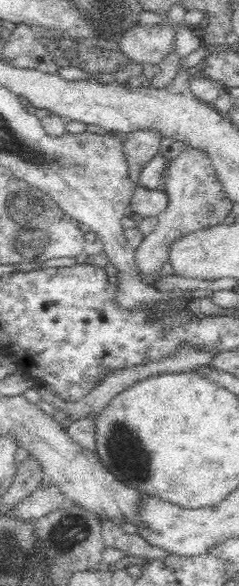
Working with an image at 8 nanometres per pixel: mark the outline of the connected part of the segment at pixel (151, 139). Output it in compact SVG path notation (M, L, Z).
M141 129L141 131L133 131L127 135L125 153L127 153L127 163L131 169L133 183L139 181L143 167L147 167L147 163L159 155L161 141L163 141L163 135L151 129Z

